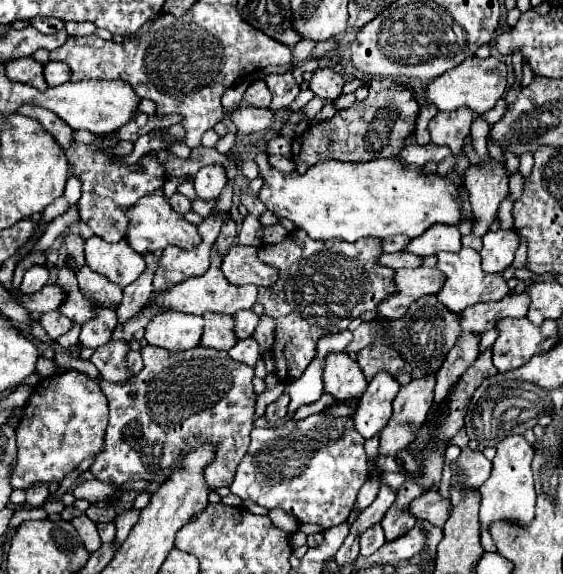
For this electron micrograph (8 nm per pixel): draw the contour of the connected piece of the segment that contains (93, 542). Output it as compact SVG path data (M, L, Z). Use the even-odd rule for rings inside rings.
M86 515L73 518L71 523L90 553L97 551L101 547L102 542L97 531L96 523L91 521Z

